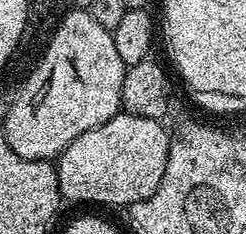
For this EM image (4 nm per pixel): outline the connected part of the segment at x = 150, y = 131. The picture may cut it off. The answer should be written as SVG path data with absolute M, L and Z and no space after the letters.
M120 111L108 123L100 127L92 127L92 131L84 131L72 143L68 143L65 151L58 154L56 168L58 170L58 192L70 201L91 201L94 205L122 205L128 207L137 201L145 201L156 191L162 182L164 167L170 150L171 134L166 133L161 120L152 117L141 117Z

